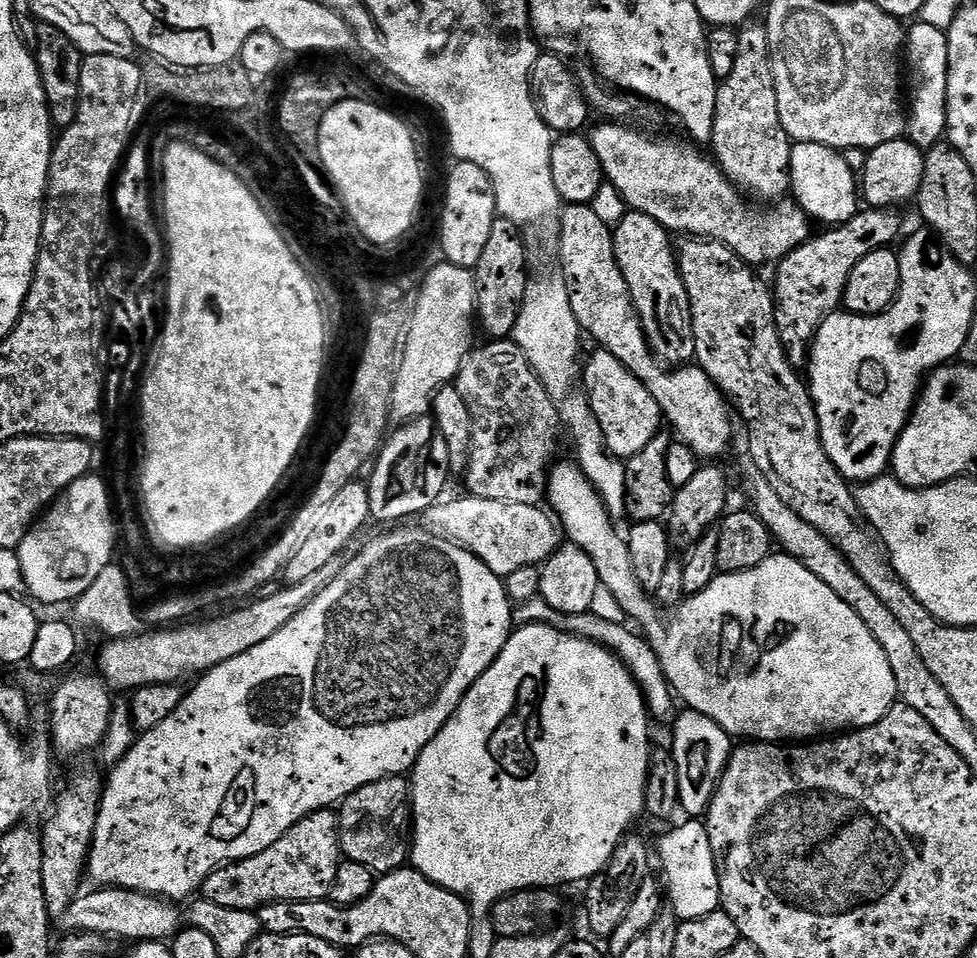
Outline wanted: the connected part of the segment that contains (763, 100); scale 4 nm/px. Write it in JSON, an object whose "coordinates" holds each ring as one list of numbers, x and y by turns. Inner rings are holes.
{"coordinates":[[749,22,736,32,738,55,734,58,734,70,730,78,719,81,716,89,710,149,724,175,753,201,776,202,790,192,794,141,786,134,782,118,778,118,778,90,774,82,768,25,756,23]]}

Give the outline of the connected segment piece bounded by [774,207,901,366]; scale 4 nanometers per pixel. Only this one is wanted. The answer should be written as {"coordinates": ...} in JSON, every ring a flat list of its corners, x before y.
{"coordinates":[[865,207,850,222,829,227,821,236,813,235,775,265,776,329,792,365,803,365,809,359,811,342,822,322,841,307,854,266,875,248,895,245,895,240,901,239,900,220,894,213,886,208]]}

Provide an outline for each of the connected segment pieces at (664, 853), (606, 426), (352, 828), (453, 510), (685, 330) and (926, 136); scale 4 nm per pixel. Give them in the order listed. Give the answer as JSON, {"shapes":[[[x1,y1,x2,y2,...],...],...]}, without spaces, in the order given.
{"shapes":[[[688,818,677,828,672,828,660,840,660,864,664,867,663,883,666,885,666,900,680,920,702,918,720,908,720,875,716,869,714,850,710,846,707,823,696,818]],[[596,350,592,357,587,357,582,368,582,388,587,393,588,403,592,406,598,426,602,426,604,447,617,458,627,458,638,454,662,430,662,413,654,394,614,354]],[[387,776,354,790,339,805,338,815,340,850,347,859,362,862,377,874,394,872,409,863,412,794,404,776]],[[464,494,461,500,447,500,425,510,423,527,470,550,470,554,490,566,490,570,501,578,514,574,514,570,522,570,522,566,543,565,562,544,562,532,557,521,547,511,544,513,543,507,494,502,471,494]],[[631,210,625,211,612,233,614,254,618,258,622,278,626,278,626,286,630,286,630,298,652,347,652,355,665,365,684,366,696,355,694,326,690,298,680,273,678,252,674,244,672,248,671,239,673,237,668,229,650,218,650,214]],[[919,22,913,23,913,28,909,27,906,32,906,68,912,71,912,84,916,89,912,92,912,100,910,96,910,111,906,116,906,136,913,144,916,144,922,150,927,150,941,143,945,139,946,129,948,126,948,95,946,94,946,86,948,85,948,33,938,30,938,26,926,26]]]}

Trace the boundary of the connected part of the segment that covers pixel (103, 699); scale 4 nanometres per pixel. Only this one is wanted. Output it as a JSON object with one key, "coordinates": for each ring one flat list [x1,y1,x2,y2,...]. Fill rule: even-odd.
{"coordinates":[[95,671,71,672,63,677,65,680,57,686,56,693,52,696,50,743,57,757,84,756,92,751,95,753,103,745,104,736,112,721,113,693,105,684,104,677]]}

